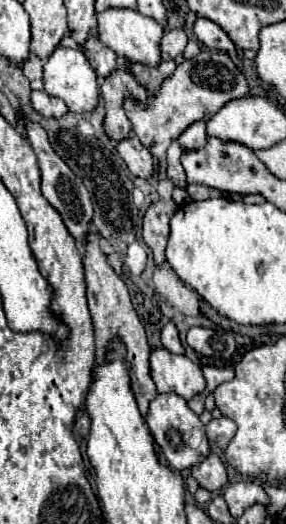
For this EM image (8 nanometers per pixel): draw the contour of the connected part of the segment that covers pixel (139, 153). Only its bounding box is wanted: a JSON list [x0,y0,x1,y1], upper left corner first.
[117,134,153,178]

